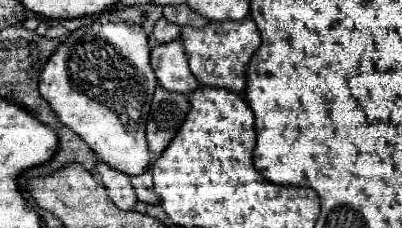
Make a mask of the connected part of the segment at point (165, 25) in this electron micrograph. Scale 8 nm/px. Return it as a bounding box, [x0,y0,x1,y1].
[153,19,181,43]

